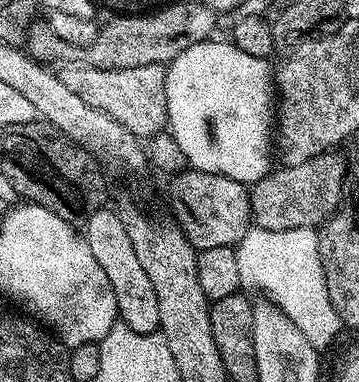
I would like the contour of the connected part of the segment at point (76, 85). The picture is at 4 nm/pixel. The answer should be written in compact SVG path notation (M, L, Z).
M70 62L59 67L56 73L68 90L73 90L79 98L88 102L88 106L104 110L108 118L116 118L116 122L120 122L120 126L133 136L149 138L167 127L166 69L163 65L136 66L132 70L100 70L81 62Z

